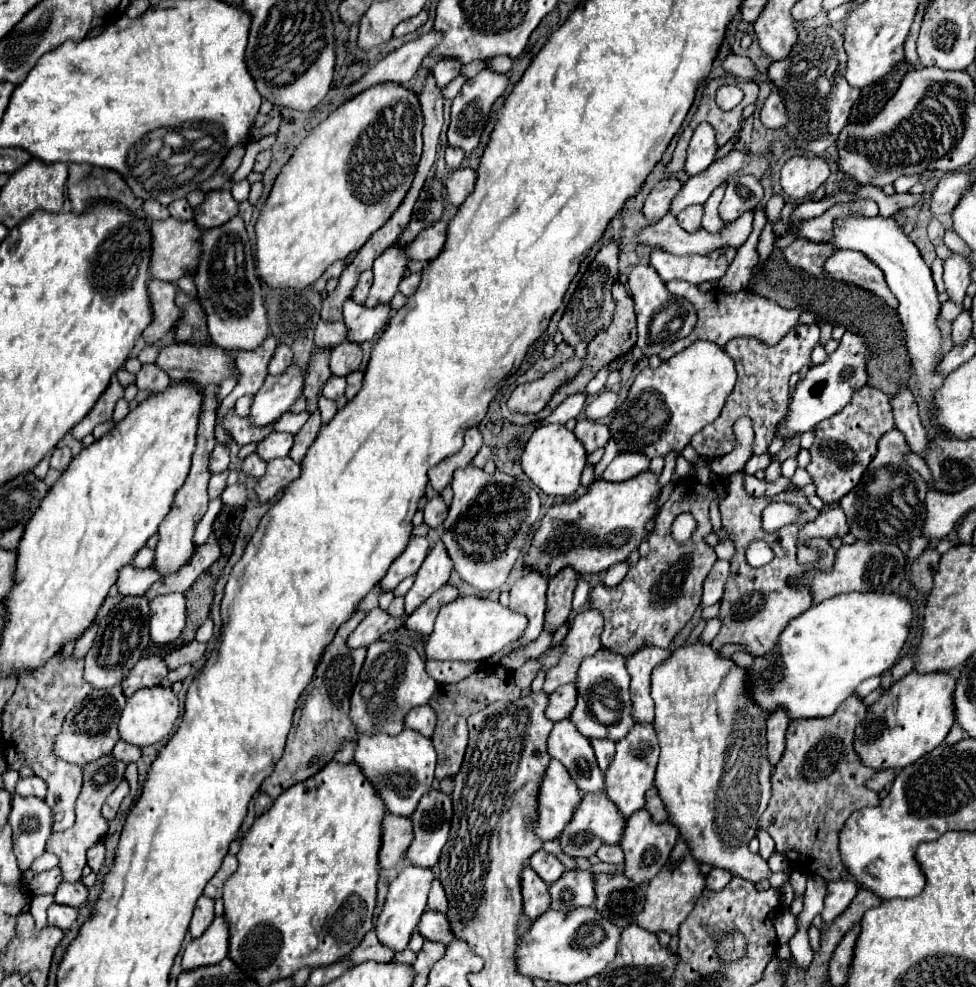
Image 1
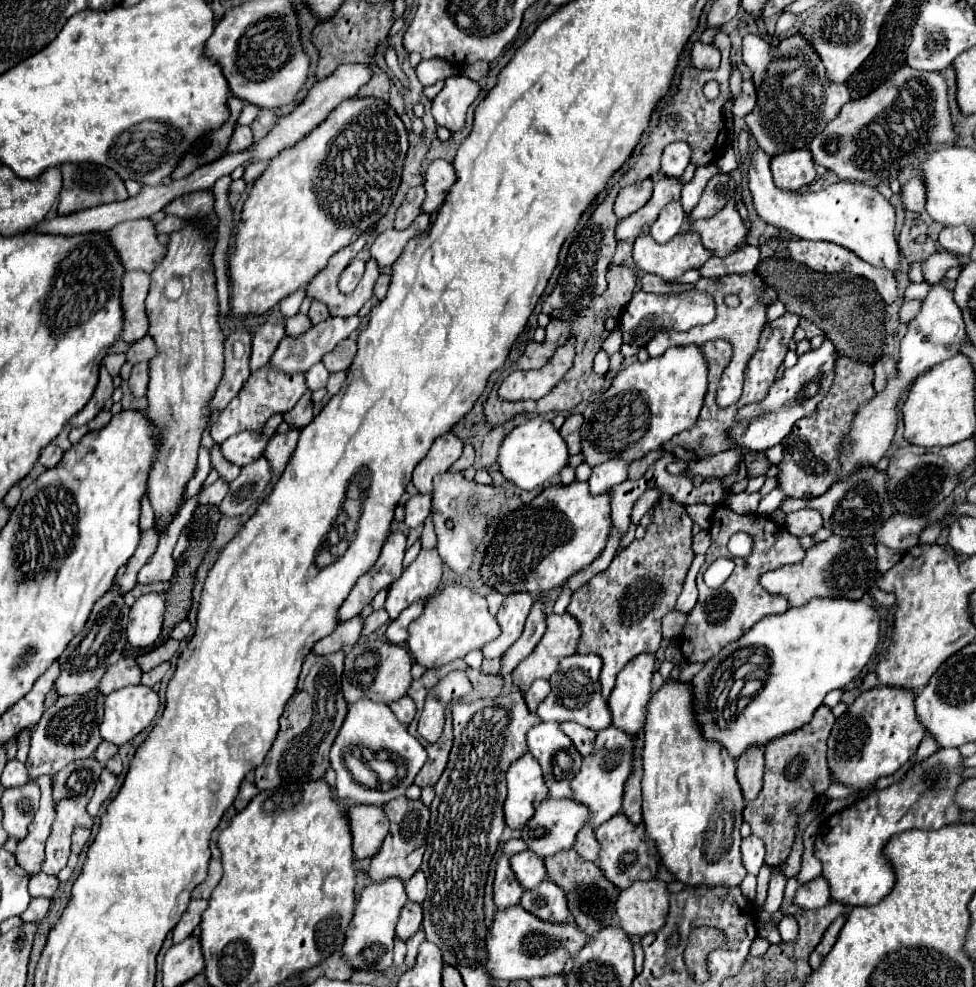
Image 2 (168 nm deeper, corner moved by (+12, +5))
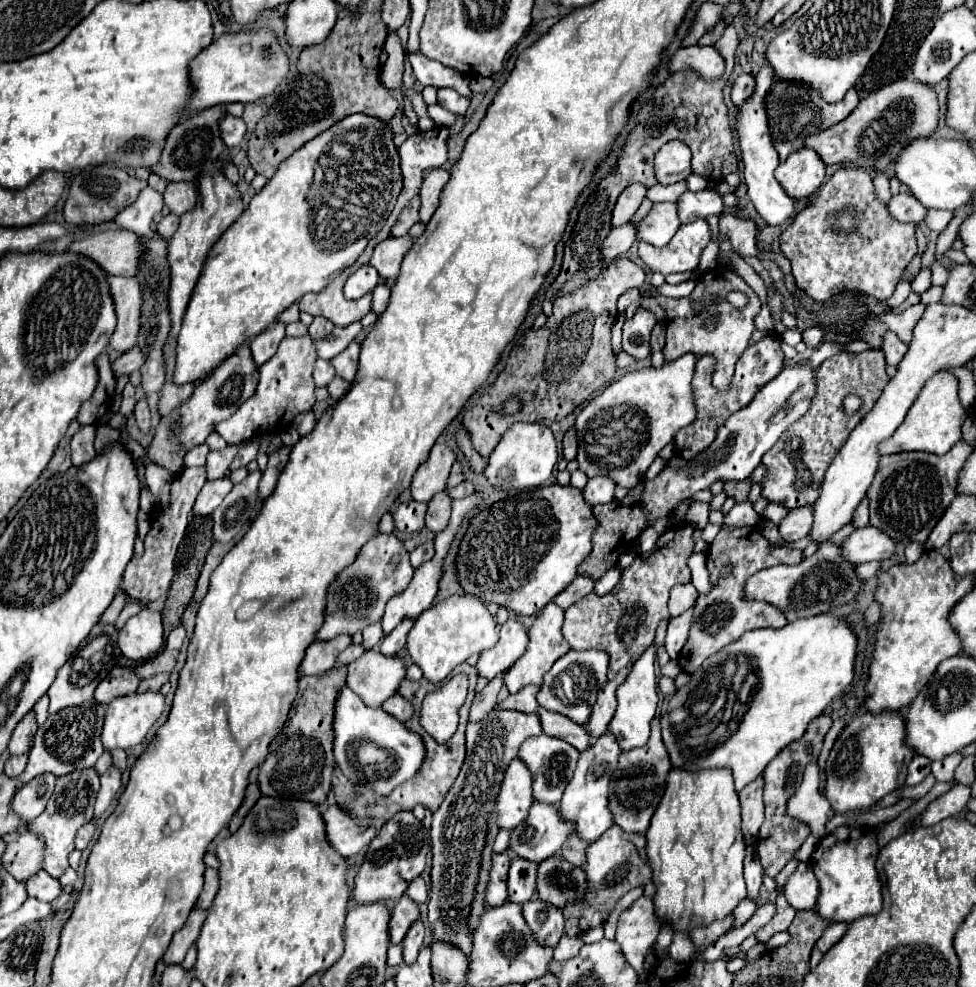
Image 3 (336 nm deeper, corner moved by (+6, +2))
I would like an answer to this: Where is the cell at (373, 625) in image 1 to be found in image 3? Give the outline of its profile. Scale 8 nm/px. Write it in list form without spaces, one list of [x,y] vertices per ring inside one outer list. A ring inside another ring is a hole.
[[[338,636],[334,640],[328,640],[328,642],[312,642],[308,648],[306,648],[306,656],[304,660],[300,662],[300,668],[298,668],[298,676],[318,676],[318,674],[324,674],[326,670],[330,670],[336,662],[336,656],[352,644],[352,638],[350,636]]]

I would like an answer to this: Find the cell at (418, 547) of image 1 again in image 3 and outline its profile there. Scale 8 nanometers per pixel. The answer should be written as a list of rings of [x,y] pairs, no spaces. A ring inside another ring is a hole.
[[[378,534],[376,538],[368,540],[360,550],[356,560],[344,568],[334,582],[328,586],[326,594],[326,608],[324,608],[324,624],[316,632],[316,640],[332,640],[340,634],[354,636],[356,632],[364,630],[370,624],[376,624],[382,614],[386,602],[404,592],[410,584],[414,568],[408,560],[408,552],[402,542],[394,534]]]

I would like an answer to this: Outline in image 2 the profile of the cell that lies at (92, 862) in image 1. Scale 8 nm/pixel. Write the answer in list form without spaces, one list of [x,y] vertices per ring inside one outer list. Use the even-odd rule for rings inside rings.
[[[76,829],[74,835],[72,835],[72,853],[80,853],[82,847],[86,845],[88,837],[90,837],[88,829]]]

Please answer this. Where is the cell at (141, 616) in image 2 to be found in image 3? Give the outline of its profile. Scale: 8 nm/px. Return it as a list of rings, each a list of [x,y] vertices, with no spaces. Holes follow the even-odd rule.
[[[144,608],[132,616],[118,636],[118,648],[128,660],[146,660],[164,646],[162,616],[158,610]]]

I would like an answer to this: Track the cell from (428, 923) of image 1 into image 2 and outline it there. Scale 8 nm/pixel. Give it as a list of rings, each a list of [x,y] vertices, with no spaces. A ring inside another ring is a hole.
[[[408,901],[408,903],[404,905],[404,911],[402,911],[400,921],[398,921],[398,925],[396,925],[396,935],[406,941],[408,937],[412,937],[412,935],[422,927],[422,919],[424,919],[422,907],[420,907],[418,903]]]

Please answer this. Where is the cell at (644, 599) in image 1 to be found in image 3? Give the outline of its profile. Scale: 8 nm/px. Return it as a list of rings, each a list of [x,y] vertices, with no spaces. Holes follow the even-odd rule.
[[[690,524],[668,528],[656,542],[654,552],[640,554],[640,560],[634,560],[622,576],[622,582],[606,596],[598,598],[596,594],[588,594],[578,600],[574,606],[566,610],[566,618],[562,624],[562,634],[572,650],[600,648],[610,654],[608,682],[598,692],[598,700],[592,706],[592,714],[586,722],[588,734],[600,738],[614,716],[616,710],[616,688],[628,678],[634,662],[642,656],[646,648],[652,646],[656,636],[656,626],[662,618],[668,616],[668,596],[676,584],[690,582],[690,570],[686,566],[686,558],[692,554],[692,532]]]

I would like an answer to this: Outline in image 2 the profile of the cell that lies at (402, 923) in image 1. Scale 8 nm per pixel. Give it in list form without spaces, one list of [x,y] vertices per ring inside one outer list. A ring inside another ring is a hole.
[[[388,877],[384,881],[370,883],[362,891],[344,941],[344,955],[352,961],[354,967],[386,971],[392,965],[392,941],[396,937],[394,929],[406,901],[408,901],[406,885],[398,877]]]

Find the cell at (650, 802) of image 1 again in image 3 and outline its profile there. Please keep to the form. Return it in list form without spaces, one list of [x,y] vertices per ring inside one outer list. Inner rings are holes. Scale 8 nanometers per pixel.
[[[654,718],[652,734],[646,746],[634,748],[630,752],[622,752],[618,758],[618,774],[610,784],[608,792],[608,806],[614,816],[614,824],[618,824],[624,832],[646,832],[650,826],[650,818],[658,808],[664,790],[666,790],[666,776],[670,772],[670,758],[666,754],[662,736],[660,736],[660,720]]]

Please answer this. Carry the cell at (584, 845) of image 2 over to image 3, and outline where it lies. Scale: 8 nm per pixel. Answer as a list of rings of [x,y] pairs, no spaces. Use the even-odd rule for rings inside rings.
[[[576,834],[568,836],[568,840],[562,844],[560,848],[560,856],[570,862],[572,866],[582,866],[584,858],[586,858],[586,846],[588,842],[582,842]]]

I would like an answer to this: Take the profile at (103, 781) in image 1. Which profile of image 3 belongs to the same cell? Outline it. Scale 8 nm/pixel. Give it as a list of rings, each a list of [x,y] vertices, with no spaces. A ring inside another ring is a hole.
[[[94,768],[76,770],[74,774],[60,776],[56,780],[56,790],[46,804],[46,810],[38,818],[26,822],[26,828],[44,840],[42,870],[46,870],[52,878],[60,878],[68,868],[68,854],[74,850],[74,836],[78,828],[82,828],[86,822],[92,820],[98,790],[100,790],[100,780]]]

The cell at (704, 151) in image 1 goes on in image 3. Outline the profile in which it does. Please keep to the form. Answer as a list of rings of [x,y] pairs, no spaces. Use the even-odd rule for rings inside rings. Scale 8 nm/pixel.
[[[668,142],[662,146],[654,158],[654,172],[660,184],[676,184],[692,174],[690,170],[690,148],[680,142]]]

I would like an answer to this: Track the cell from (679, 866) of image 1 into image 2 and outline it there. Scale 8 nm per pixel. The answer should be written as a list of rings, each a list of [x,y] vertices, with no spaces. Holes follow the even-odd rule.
[[[660,879],[640,881],[624,889],[616,901],[620,927],[628,935],[648,935],[660,931],[668,919],[668,885]]]

